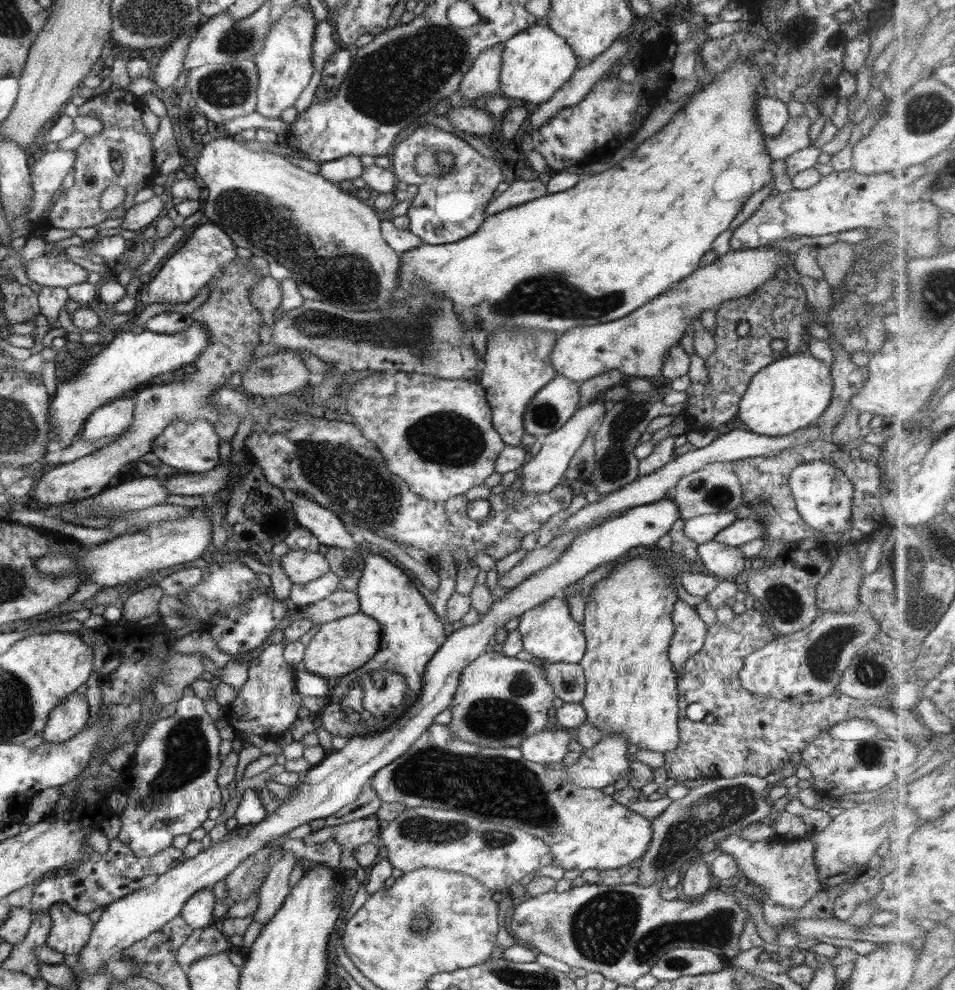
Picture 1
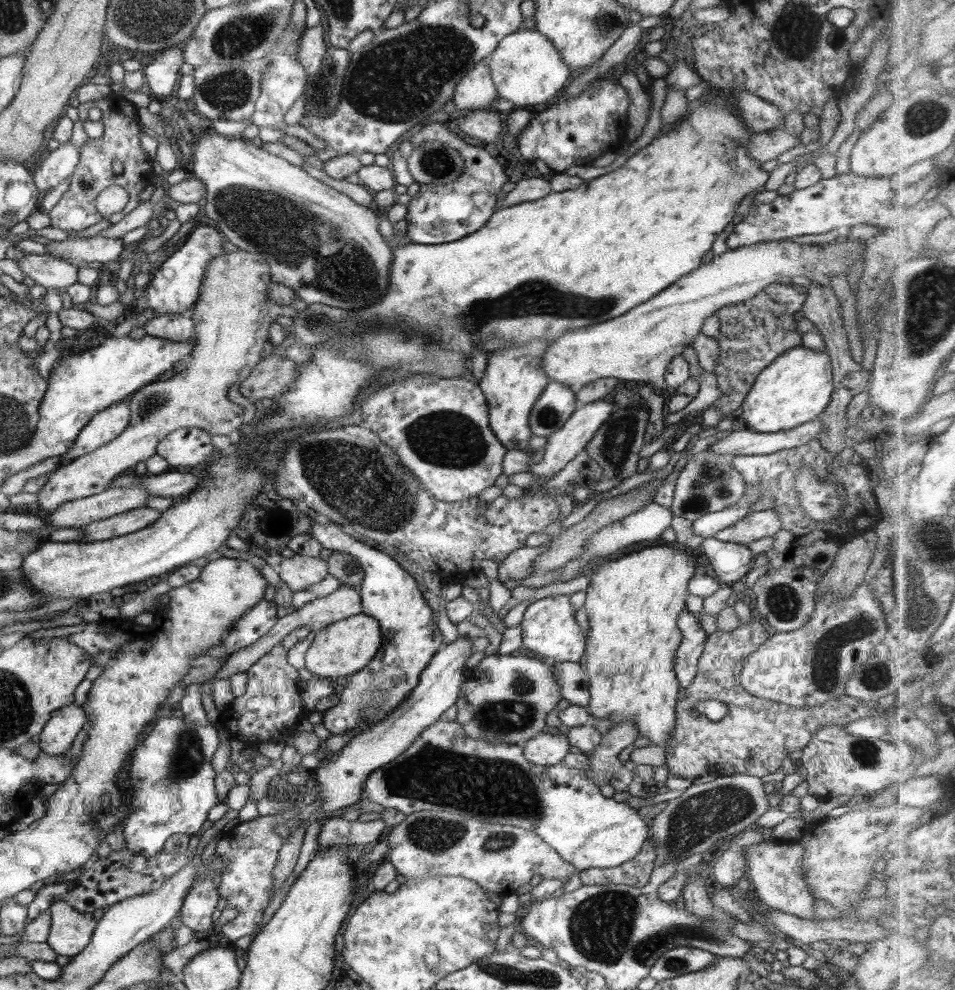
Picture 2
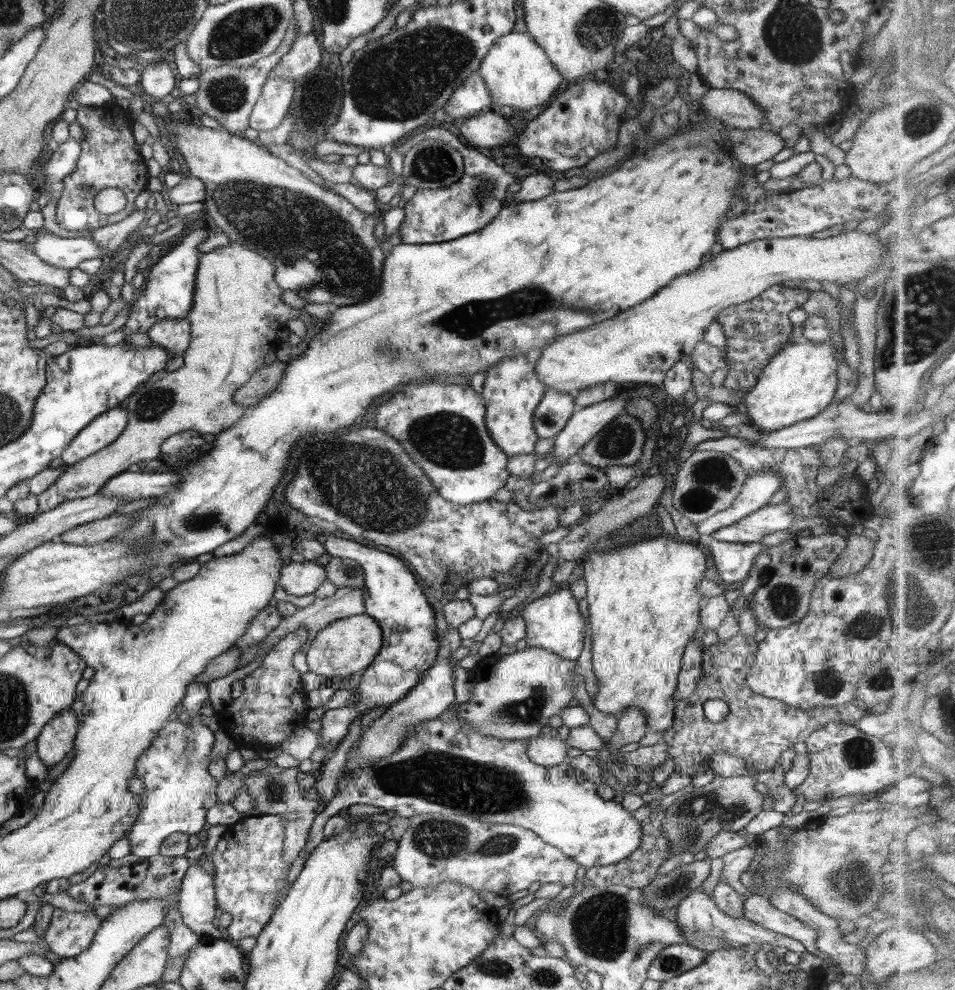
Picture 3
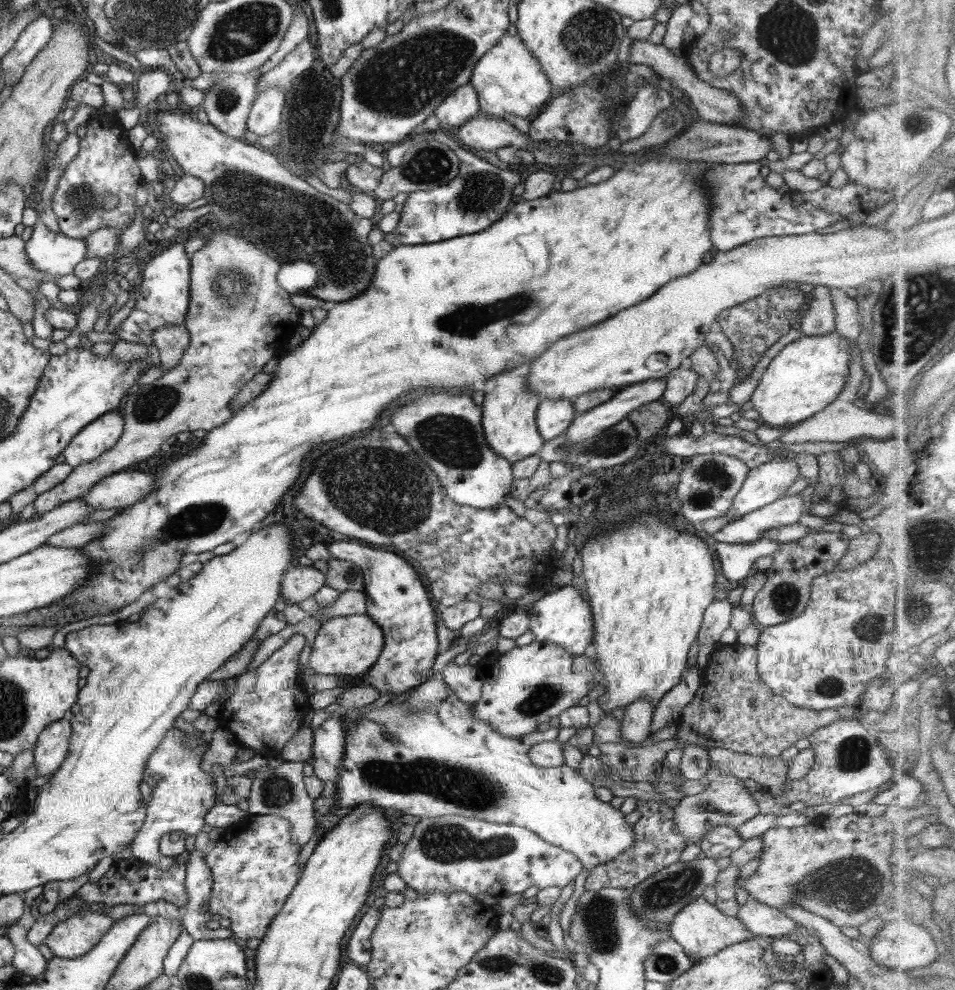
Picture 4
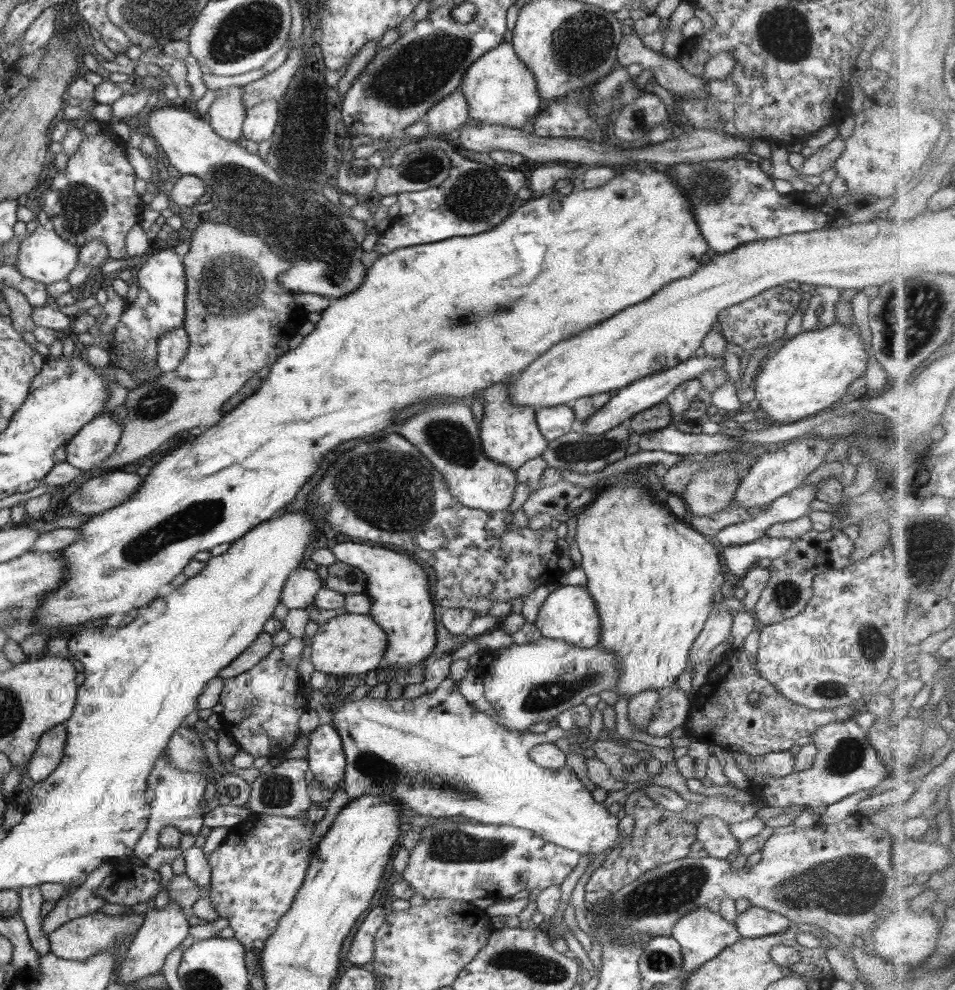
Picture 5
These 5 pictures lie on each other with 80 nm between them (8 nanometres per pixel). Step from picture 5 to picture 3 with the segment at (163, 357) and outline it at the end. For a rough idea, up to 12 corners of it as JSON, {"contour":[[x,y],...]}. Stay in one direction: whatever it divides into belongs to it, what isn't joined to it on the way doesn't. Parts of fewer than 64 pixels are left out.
{"contour":[[187,318],[163,319],[148,329],[172,357],[191,342]]}

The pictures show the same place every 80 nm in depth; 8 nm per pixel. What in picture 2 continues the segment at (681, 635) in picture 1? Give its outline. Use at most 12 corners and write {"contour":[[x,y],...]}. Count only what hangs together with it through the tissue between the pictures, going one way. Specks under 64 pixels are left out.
{"contour":[[694,613],[678,617],[683,639],[675,652],[679,688],[692,684],[707,634]]}

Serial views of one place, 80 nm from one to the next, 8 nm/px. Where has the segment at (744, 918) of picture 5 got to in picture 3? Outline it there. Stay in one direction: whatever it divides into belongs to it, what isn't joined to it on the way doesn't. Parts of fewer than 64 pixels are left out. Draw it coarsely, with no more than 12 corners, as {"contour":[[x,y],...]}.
{"contour":[[764,895],[744,898],[744,918],[809,952],[818,931],[780,912]]}

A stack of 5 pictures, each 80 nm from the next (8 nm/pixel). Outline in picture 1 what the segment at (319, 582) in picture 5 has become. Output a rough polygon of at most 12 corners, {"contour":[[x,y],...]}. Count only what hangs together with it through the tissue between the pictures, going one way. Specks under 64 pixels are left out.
{"contour":[[289,550],[278,559],[296,585],[330,570],[324,555]]}

